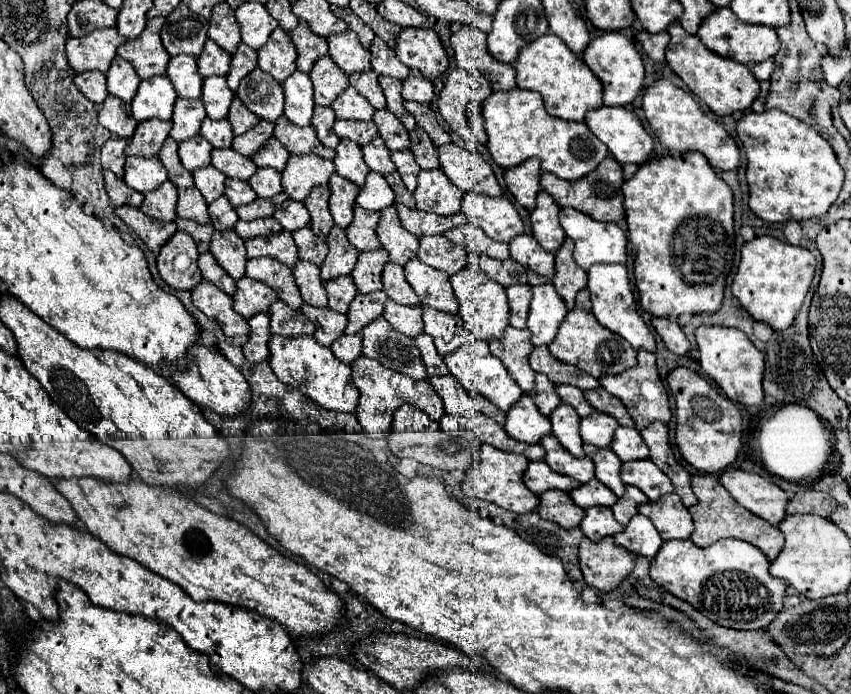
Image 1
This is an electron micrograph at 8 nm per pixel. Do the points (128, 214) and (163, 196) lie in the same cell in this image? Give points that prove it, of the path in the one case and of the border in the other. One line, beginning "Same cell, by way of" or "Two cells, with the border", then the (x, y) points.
Two cells, with the border (140, 207), (140, 209), (143, 211), (143, 214), (146, 214), (147, 216), (165, 222), (175, 221)

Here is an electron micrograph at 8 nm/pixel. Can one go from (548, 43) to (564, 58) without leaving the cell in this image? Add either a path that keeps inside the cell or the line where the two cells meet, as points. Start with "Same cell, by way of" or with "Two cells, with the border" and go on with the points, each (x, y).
Same cell, by way of (557, 47), (565, 57)

